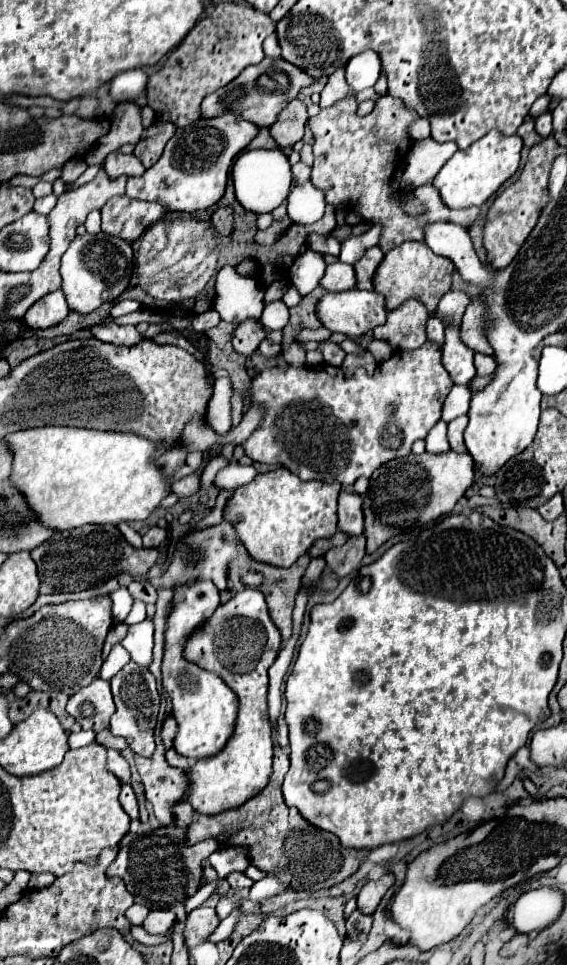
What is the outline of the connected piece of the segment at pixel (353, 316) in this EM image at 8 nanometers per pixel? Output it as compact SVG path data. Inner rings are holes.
M348 289L342 293L326 293L320 299L316 313L326 329L330 329L332 333L346 335L350 339L358 339L358 337L370 333L374 327L386 323L386 315L388 315L384 295L380 295L376 291L362 291L362 289Z

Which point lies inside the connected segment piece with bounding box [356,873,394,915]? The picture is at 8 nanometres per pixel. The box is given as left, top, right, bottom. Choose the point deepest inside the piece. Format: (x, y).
(369, 897)

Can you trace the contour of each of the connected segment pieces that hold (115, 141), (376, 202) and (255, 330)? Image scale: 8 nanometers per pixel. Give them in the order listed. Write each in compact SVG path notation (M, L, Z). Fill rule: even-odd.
M120 103L112 115L112 129L88 153L88 165L102 165L104 157L122 145L136 145L142 139L144 127L140 123L140 107L136 103Z
M350 93L334 107L322 109L316 117L308 121L312 133L314 133L314 165L312 165L312 185L324 191L326 203L338 207L340 203L346 203L346 211L360 213L364 223L380 225L380 243L378 247L388 253L392 247L402 245L404 241L424 241L424 227L426 223L458 223L462 227L470 227L480 217L480 207L468 207L468 209L448 209L438 189L432 181L404 191L392 185L392 179L400 165L404 163L408 151L414 145L414 139L410 137L408 129L410 125L418 121L418 115L406 105L392 97L384 95L378 99L374 111L370 115L360 117L358 115L358 101ZM404 197L414 197L420 205L424 205L424 211L418 215L410 215L404 209Z
M248 319L236 325L234 335L232 335L232 347L236 353L250 357L258 349L264 337L266 337L266 331L262 329L262 325L256 319Z

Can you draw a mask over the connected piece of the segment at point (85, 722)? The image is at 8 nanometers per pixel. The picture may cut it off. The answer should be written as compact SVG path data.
M94 679L68 699L66 709L82 725L82 729L94 729L96 733L106 729L110 717L114 715L110 683L104 679Z

